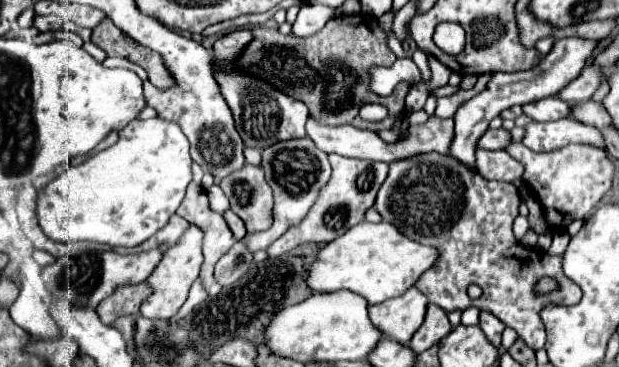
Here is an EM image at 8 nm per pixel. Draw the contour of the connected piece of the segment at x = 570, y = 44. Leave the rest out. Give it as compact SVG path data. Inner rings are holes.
M562 37L562 39L556 39L552 51L542 57L542 61L528 69L528 71L518 71L518 73L496 73L486 91L482 91L480 95L464 101L456 113L454 113L454 129L456 129L456 137L452 141L452 151L450 155L454 159L458 159L462 165L470 167L470 169L476 169L476 147L478 147L478 141L480 137L486 133L488 129L488 123L498 117L500 111L508 109L508 107L514 107L514 105L526 105L526 103L532 103L532 101L538 101L538 99L544 99L544 97L554 97L558 95L570 81L574 81L582 69L586 67L586 61L590 59L590 55L594 53L594 49L598 47L598 41L596 39L584 39L584 37Z

